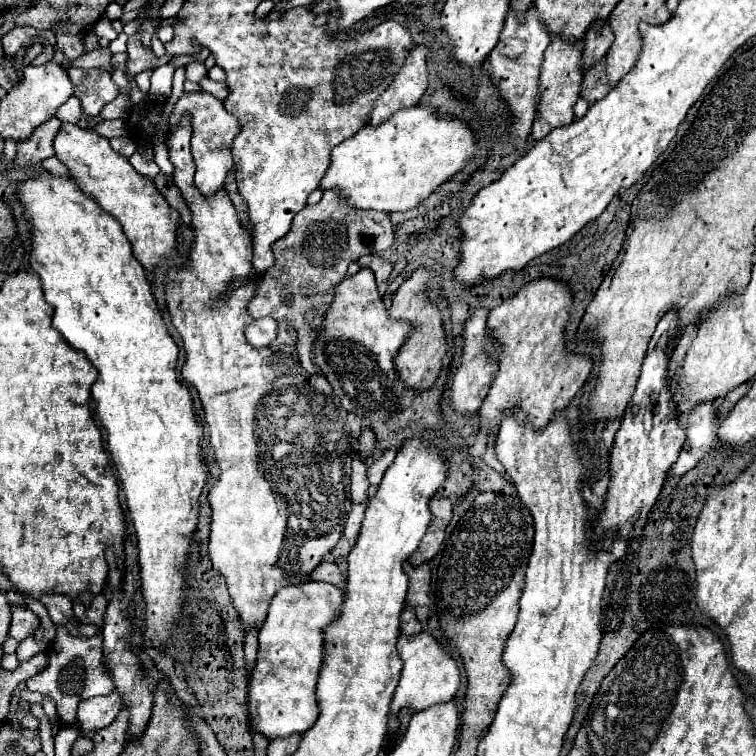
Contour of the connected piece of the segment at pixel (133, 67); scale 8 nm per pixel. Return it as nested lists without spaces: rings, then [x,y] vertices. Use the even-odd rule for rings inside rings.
[[[131,35],[127,41],[127,53],[129,53],[129,71],[131,75],[137,75],[143,69],[155,69],[163,65],[169,57],[155,57],[151,49],[145,49],[139,41],[139,35]]]

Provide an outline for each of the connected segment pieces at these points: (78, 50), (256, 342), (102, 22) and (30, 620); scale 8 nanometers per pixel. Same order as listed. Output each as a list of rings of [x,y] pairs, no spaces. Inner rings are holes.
[[[59,30],[54,33],[57,40],[57,47],[65,55],[65,59],[67,59],[67,63],[61,63],[61,65],[67,69],[69,67],[69,61],[73,61],[73,59],[77,59],[79,55],[85,53],[82,37],[79,35],[66,35]]]
[[[255,319],[251,325],[245,327],[245,337],[253,347],[267,347],[277,335],[277,321],[275,319]]]
[[[102,17],[93,27],[93,32],[98,37],[116,37],[112,22],[107,17]]]
[[[13,607],[13,621],[11,621],[9,635],[15,641],[23,641],[23,639],[31,637],[37,631],[37,627],[39,627],[39,617],[31,609]]]

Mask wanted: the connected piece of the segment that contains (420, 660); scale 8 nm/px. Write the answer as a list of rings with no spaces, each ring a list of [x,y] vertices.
[[[421,631],[419,635],[399,635],[397,639],[397,651],[403,661],[403,671],[399,685],[395,689],[393,701],[391,701],[391,717],[389,717],[389,735],[393,735],[399,729],[399,711],[405,707],[411,707],[413,713],[423,711],[437,703],[447,703],[455,697],[459,683],[461,683],[461,671],[457,661],[435,641],[435,637],[427,631]]]

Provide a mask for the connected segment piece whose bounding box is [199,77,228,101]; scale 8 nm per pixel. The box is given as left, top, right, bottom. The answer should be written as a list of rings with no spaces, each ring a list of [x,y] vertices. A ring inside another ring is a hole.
[[[208,77],[203,78],[199,84],[201,89],[212,94],[217,99],[224,101],[225,97],[228,95],[228,89],[224,82],[216,82]]]

